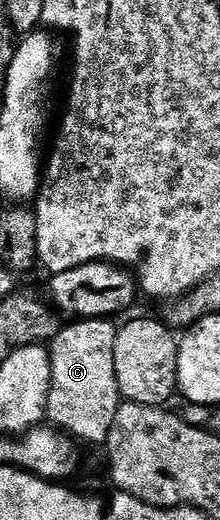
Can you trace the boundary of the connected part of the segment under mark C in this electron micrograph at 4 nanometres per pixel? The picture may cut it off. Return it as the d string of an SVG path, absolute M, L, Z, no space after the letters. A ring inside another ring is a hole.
M83 319L70 323L73 323L70 327L69 324L62 326L48 348L51 385L47 419L54 428L74 440L103 445L109 440L115 413L123 402L113 356L117 327L109 319Z

